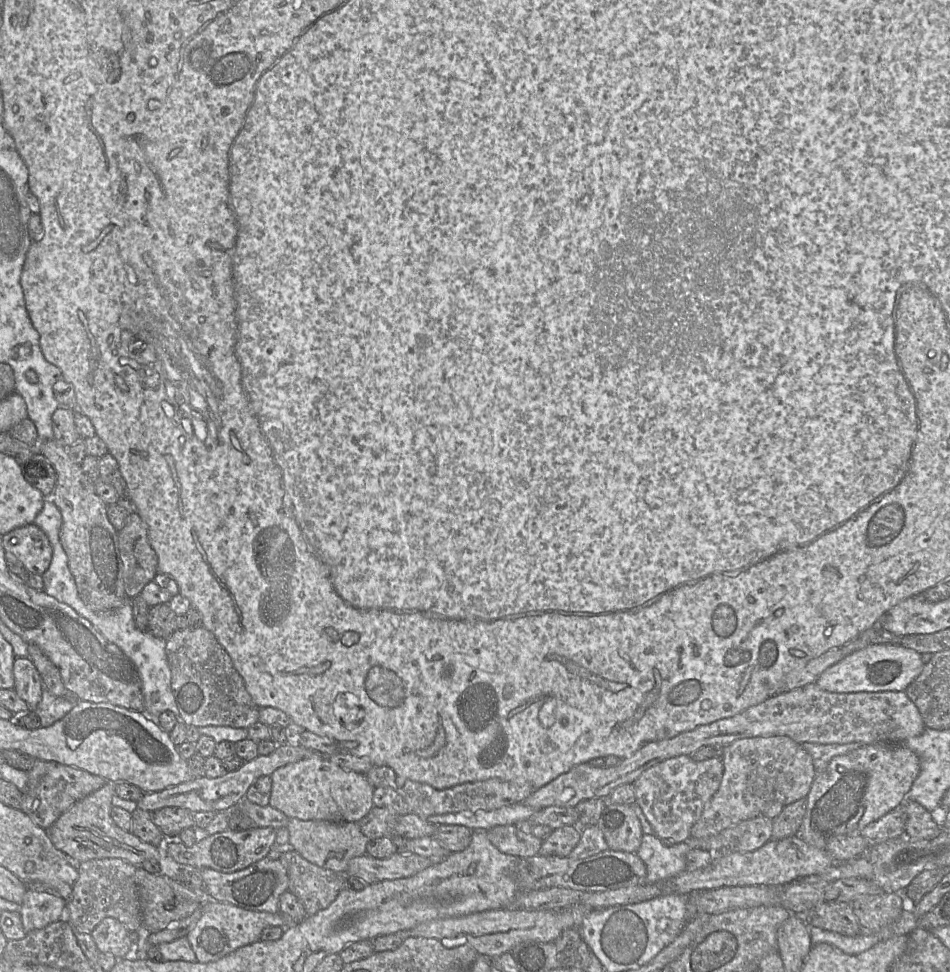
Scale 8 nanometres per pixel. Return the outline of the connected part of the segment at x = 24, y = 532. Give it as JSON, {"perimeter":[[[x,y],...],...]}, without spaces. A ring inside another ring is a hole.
{"perimeter":[[[34,523],[2,535],[5,552],[13,554],[28,570],[41,575],[52,560],[52,546],[47,535]]]}

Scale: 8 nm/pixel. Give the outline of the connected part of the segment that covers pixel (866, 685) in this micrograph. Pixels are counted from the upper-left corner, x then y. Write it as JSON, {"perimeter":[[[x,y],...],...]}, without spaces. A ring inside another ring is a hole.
{"perimeter":[[[872,644],[827,668],[815,681],[822,690],[834,693],[905,691],[924,667],[922,655],[898,644]]]}

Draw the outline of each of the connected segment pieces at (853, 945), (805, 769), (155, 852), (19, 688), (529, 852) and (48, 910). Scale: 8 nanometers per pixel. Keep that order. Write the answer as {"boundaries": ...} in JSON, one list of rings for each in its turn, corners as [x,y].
{"boundaries":[[[[809,928],[809,930],[814,945],[819,943],[830,944],[848,955],[860,954],[882,940],[879,935],[865,931],[856,936],[844,936],[819,928]]],[[[788,736],[736,740],[725,746],[721,759],[724,772],[720,786],[691,827],[690,838],[703,839],[716,835],[742,821],[762,815],[774,803],[787,806],[805,799],[815,776],[810,754]]],[[[107,782],[97,791],[72,805],[46,830],[54,847],[79,862],[93,859],[119,858],[136,867],[147,859],[160,858],[160,848],[146,843],[131,831],[118,827],[111,817],[114,784]]],[[[16,657],[13,664],[14,690],[34,711],[42,699],[44,684],[33,662],[28,657]]],[[[515,824],[490,828],[487,837],[499,851],[523,859],[538,855],[543,843],[532,833],[532,828]]],[[[28,888],[19,912],[25,932],[28,934],[61,920],[66,913],[66,906],[67,901],[58,895]]]]}

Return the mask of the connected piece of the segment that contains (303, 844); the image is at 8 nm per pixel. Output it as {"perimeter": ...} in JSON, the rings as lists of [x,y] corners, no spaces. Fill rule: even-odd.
{"perimeter":[[[291,818],[287,824],[288,841],[291,849],[307,861],[334,872],[346,873],[352,858],[366,854],[369,838],[363,834],[358,822],[329,822]]]}

